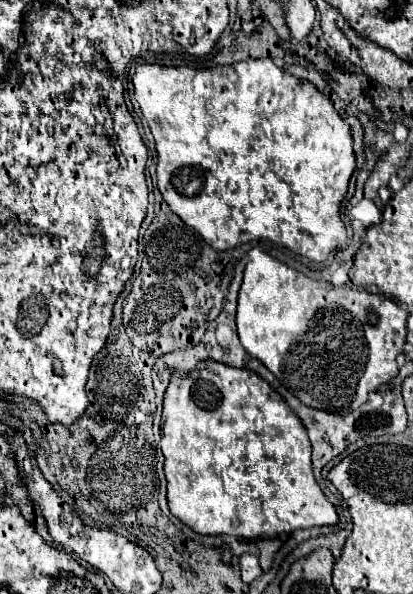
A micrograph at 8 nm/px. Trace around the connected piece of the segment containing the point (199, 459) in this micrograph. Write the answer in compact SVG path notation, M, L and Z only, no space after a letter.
M203 360L191 372L177 372L171 376L171 384L163 398L163 428L161 428L161 450L165 456L165 476L167 476L167 500L169 510L177 516L183 524L189 524L197 534L229 534L239 540L263 540L263 538L279 538L289 536L301 528L313 526L335 526L339 516L335 506L327 500L323 490L319 488L317 480L313 478L311 468L311 444L305 436L305 426L297 420L297 414L285 404L285 400L261 378L257 378L251 370L239 370L225 366L215 360Z

